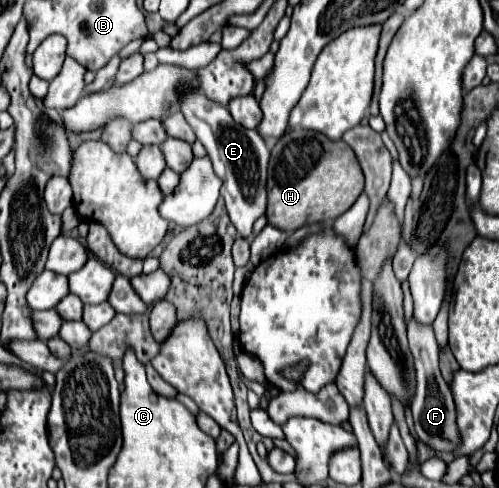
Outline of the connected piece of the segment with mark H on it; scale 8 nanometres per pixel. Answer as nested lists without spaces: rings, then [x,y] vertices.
[[[294,129],[272,147],[268,165],[268,223],[294,233],[312,223],[334,223],[364,191],[364,173],[348,143],[330,141],[318,131]]]

